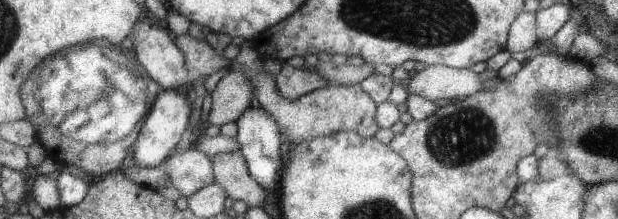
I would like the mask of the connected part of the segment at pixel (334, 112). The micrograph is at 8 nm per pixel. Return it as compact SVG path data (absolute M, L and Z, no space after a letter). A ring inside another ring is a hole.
M250 41L243 42L240 45L240 52L231 62L230 70L233 72L243 72L251 84L255 86L255 96L259 100L260 106L273 116L281 137L287 138L290 146L295 146L299 142L305 142L309 138L315 136L329 136L341 130L351 130L357 132L361 138L373 138L378 132L379 125L376 119L375 101L360 84L351 84L351 86L333 86L328 85L320 89L315 89L313 92L300 96L295 102L286 99L279 94L277 90L277 82L275 78L262 67L263 58L257 54L254 45Z

